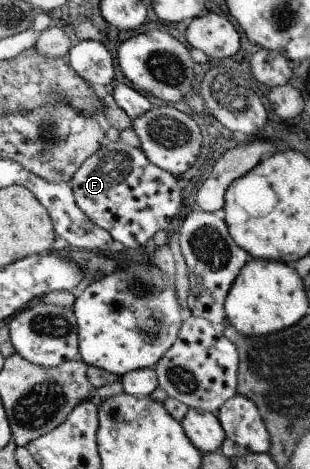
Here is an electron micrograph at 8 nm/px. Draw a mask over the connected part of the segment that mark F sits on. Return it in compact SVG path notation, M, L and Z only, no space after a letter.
M121 140L106 141L91 157L85 159L81 167L73 174L69 184L73 190L77 207L99 227L109 232L115 246L124 249L143 247L161 229L169 229L171 221L177 217L181 207L181 189L177 179L153 165L141 148L125 145Z

